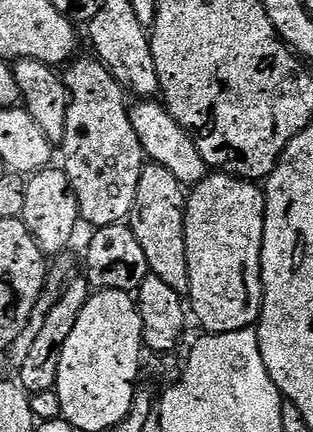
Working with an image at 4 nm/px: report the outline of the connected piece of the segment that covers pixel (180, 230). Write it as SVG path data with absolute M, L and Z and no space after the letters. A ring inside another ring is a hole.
M151 162L145 163L144 169L142 170L142 178L138 182L138 198L134 198L130 227L134 230L134 238L138 238L138 243L140 243L142 250L146 253L149 273L158 278L162 278L162 282L167 282L173 290L178 290L182 294L187 293L188 279L190 278L190 270L186 262L185 207L185 185L180 184L178 178L174 178L174 174L170 174L170 170L166 170L166 166Z

